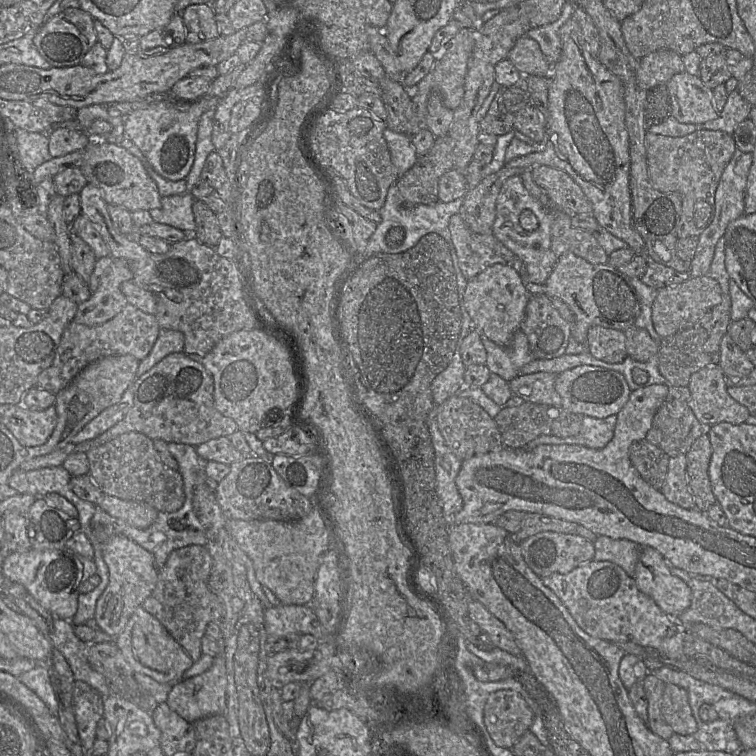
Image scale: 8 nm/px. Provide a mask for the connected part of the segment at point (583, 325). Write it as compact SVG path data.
M566 252L558 258L557 264L544 284L526 282L526 287L531 295L545 294L565 302L575 316L571 326L571 336L579 343L586 344L588 330L592 326L625 331L634 325L641 313L642 302L639 302L639 293L634 289L631 280L636 280L657 296L658 290L646 285L641 278L625 275L609 262L592 264L571 252Z

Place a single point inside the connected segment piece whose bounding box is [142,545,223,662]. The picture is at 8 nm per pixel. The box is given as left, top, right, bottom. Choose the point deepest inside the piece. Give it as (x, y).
(183, 603)

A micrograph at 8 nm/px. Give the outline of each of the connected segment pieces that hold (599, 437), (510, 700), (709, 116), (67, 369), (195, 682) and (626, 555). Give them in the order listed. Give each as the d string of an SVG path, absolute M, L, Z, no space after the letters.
M617 415L608 416L603 419L582 416L581 430L576 436L561 438L552 435L542 435L530 441L520 449L532 450L543 444L572 444L592 449L601 449L613 438L616 422Z
M513 690L491 693L484 706L484 724L499 747L511 749L530 729L534 714L524 698Z
M687 71L674 75L666 87L670 96L671 115L680 123L703 124L717 118L713 90L697 75Z
M129 303L119 314L101 325L87 326L72 321L62 334L52 365L38 375L36 386L57 394L87 365L108 356L132 355L142 361L152 350L159 332L155 315L144 313Z
M219 654L204 673L175 684L166 701L171 710L189 723L223 715L227 709L225 658Z
M598 536L593 543L594 561L609 561L621 567L630 577L634 578L636 564L642 547L624 540L612 539L607 536Z

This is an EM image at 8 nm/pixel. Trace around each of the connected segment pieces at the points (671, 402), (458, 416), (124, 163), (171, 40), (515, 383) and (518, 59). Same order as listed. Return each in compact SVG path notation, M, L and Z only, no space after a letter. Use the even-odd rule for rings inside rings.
M669 386L645 439L675 457L685 455L698 437L708 434L711 426L700 423L689 407L687 386Z
M453 395L436 407L439 430L447 446L461 461L505 447L495 419L470 399Z
M93 141L84 149L80 169L88 183L98 187L107 204L126 208L130 212L149 211L161 206L161 196L155 181L141 161L120 145L107 141Z
M174 13L170 21L139 38L139 48L146 50L158 46L176 47L186 42L186 29L181 13Z
M550 372L519 375L509 385L512 393L525 402L561 407L562 400L555 389L557 375Z
M526 35L516 41L507 59L523 76L549 77L552 70L539 44Z

